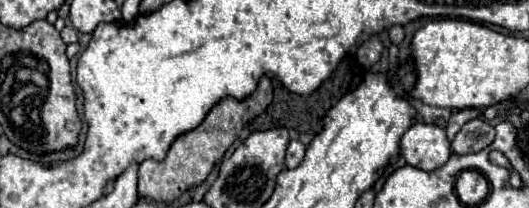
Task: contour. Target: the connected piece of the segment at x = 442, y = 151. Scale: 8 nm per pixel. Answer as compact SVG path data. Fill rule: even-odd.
M414 123L400 139L400 153L408 165L424 171L442 167L452 155L444 129L430 123Z

